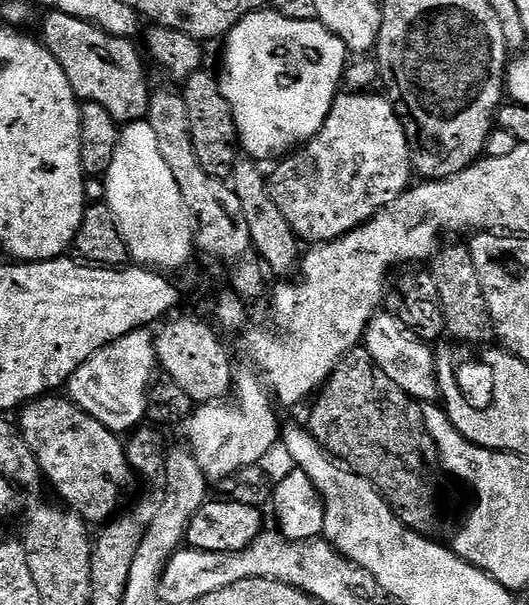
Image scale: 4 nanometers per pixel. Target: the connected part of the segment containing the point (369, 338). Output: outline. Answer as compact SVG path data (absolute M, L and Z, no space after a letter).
M377 314L372 317L364 331L362 346L378 362L382 374L387 374L390 382L407 392L413 401L432 402L439 397L436 385L436 359L434 348L414 330L410 330L400 319L391 314Z

